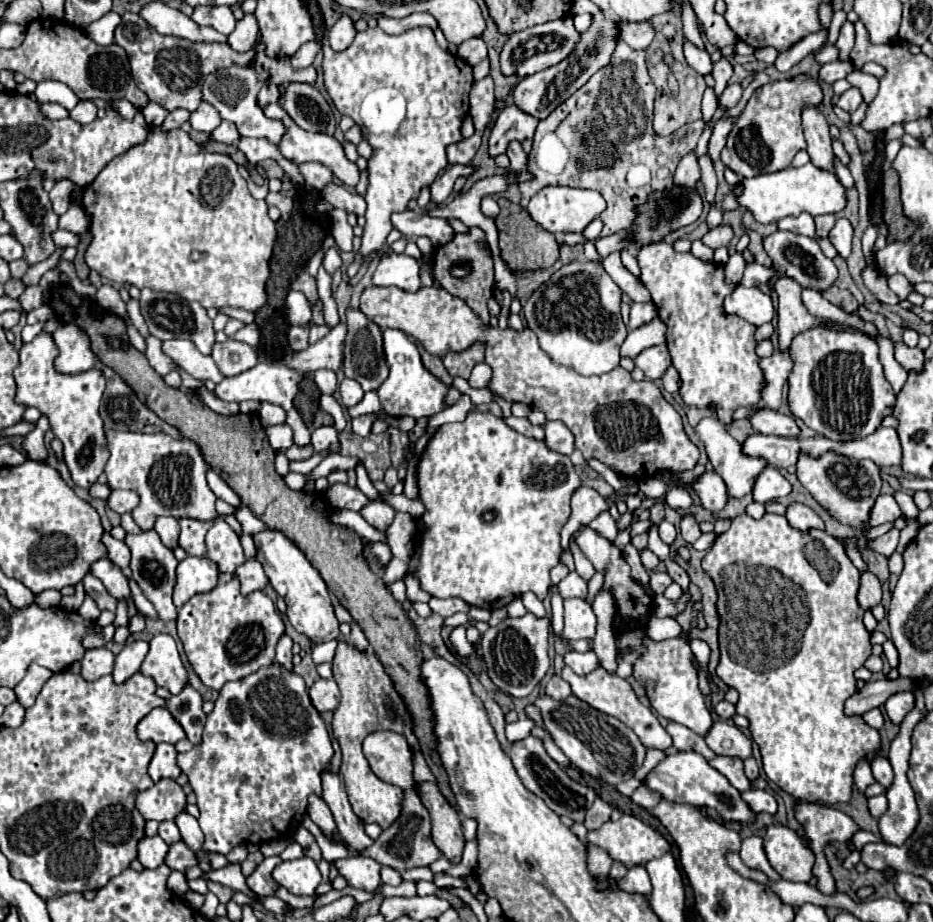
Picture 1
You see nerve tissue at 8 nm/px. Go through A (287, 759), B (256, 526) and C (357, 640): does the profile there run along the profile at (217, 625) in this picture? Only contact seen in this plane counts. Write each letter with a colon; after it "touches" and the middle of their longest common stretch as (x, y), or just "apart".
A: touches (246, 676)
B: apart
C: apart

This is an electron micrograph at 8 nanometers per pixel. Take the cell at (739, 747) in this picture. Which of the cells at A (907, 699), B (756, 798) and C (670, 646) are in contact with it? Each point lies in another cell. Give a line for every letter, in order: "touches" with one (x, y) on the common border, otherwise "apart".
A: apart
B: apart
C: touches (709, 729)

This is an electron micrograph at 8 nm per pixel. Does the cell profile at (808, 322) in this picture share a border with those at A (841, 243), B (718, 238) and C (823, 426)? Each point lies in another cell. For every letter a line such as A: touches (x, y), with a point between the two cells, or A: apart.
A: apart
B: apart
C: touches (830, 329)

